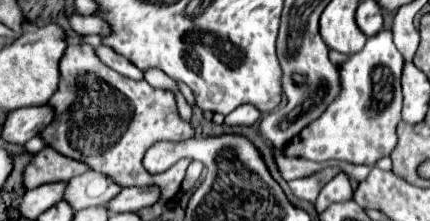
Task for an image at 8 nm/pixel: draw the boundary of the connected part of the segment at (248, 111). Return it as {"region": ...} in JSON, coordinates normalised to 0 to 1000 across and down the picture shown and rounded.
{"region":[[[563,471],[563,480],[553,480],[549,498],[540,498],[540,507],[521,534],[521,552],[535,561],[535,570],[595,561],[595,552],[605,543],[605,525],[609,525],[609,507],[605,507],[595,480],[586,480],[586,471]]]}

